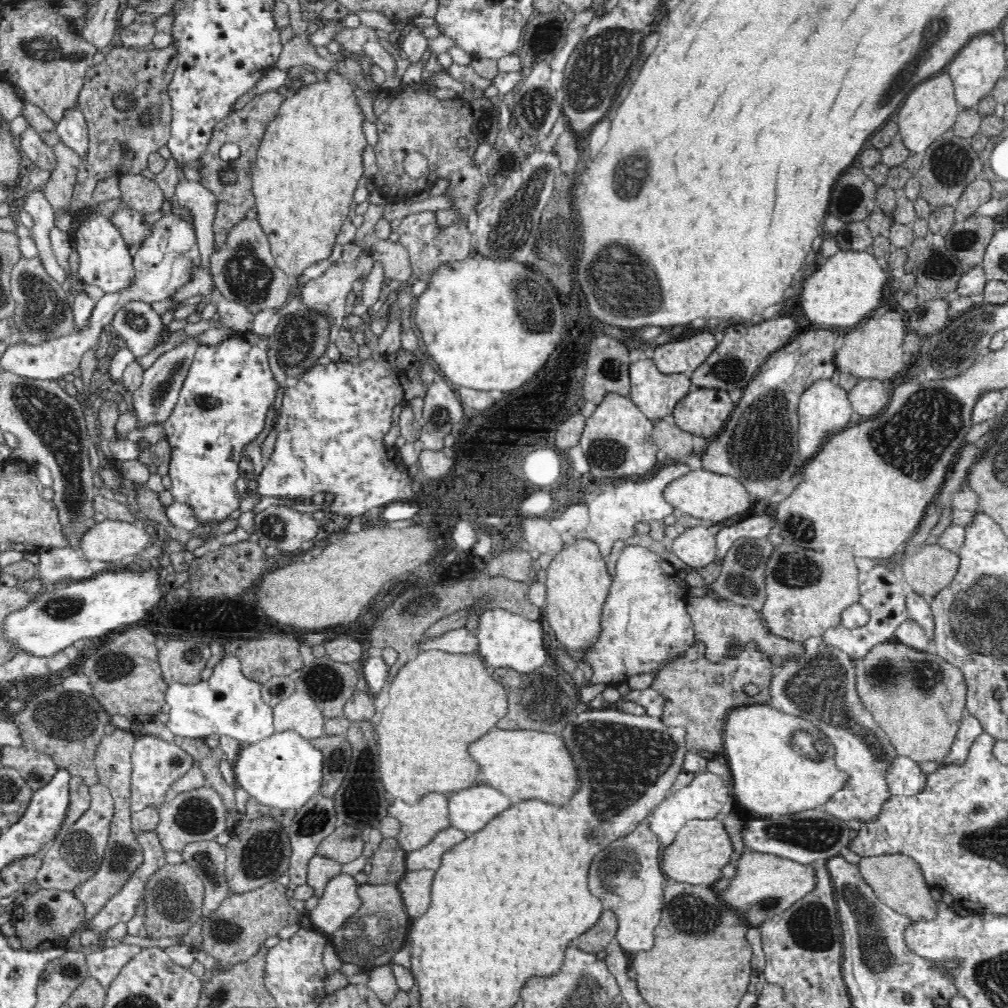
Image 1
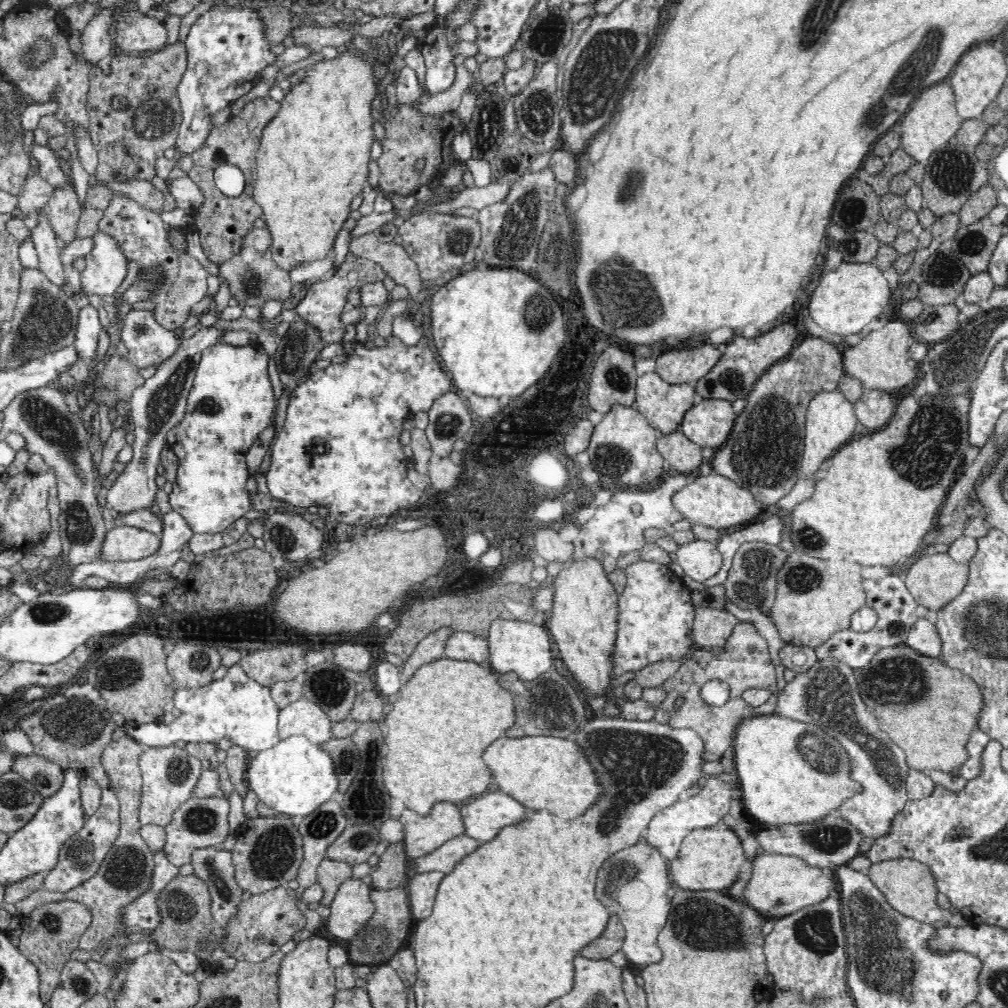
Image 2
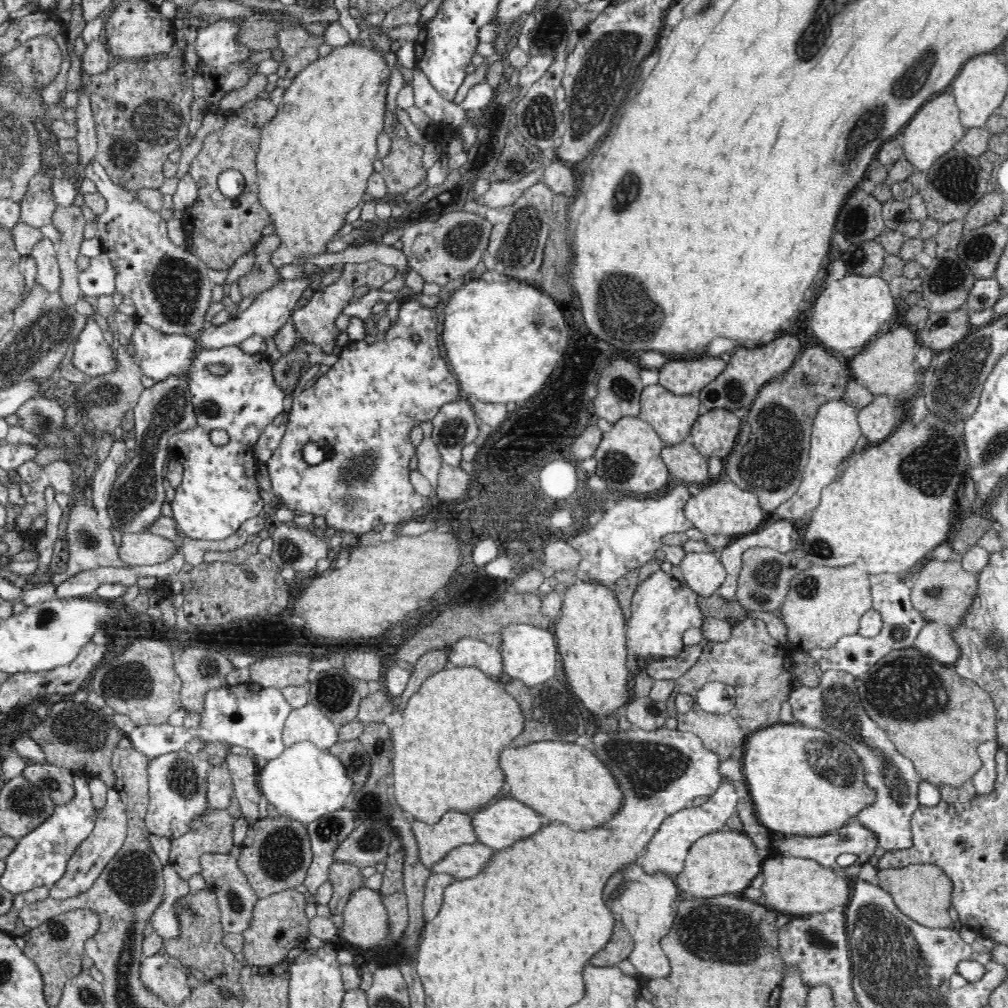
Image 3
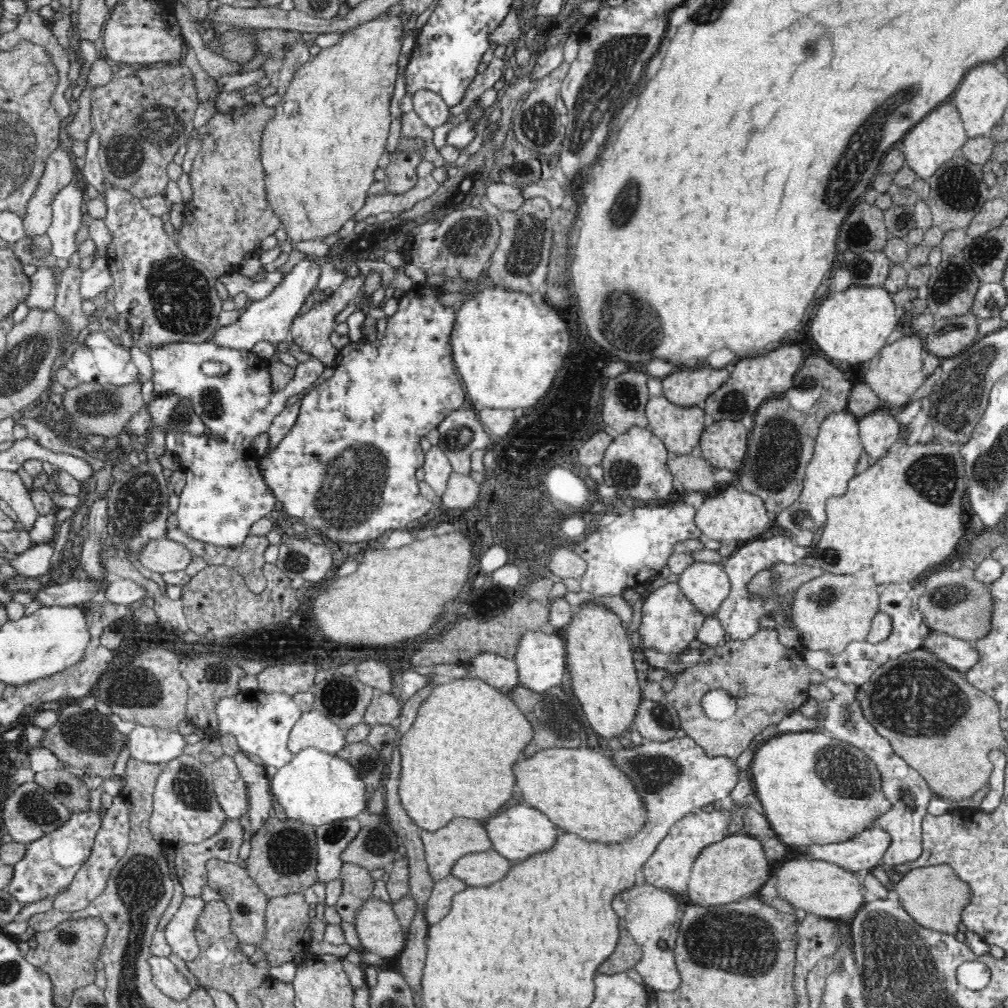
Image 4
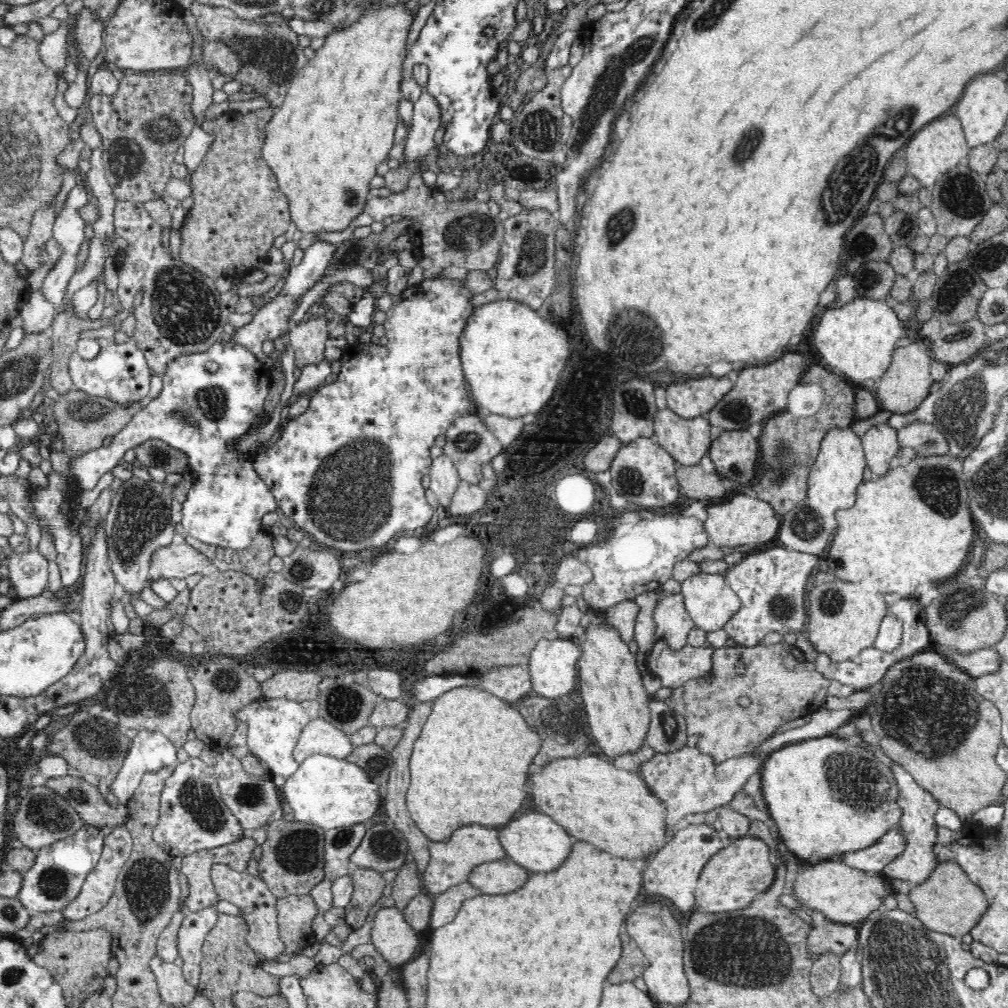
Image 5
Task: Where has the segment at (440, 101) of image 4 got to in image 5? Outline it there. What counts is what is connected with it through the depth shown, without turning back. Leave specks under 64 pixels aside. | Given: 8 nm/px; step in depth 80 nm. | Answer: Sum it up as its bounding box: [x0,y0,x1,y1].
[403,94,441,168]

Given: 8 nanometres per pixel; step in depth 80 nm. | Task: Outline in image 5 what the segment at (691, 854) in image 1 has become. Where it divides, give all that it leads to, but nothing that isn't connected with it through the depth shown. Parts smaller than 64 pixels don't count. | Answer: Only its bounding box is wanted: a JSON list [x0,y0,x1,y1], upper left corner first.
[694,836,775,912]

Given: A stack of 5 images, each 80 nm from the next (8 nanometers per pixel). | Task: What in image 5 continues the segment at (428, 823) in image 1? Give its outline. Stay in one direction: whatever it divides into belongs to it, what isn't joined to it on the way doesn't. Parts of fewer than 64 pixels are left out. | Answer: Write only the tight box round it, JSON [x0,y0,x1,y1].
[423,824,510,897]

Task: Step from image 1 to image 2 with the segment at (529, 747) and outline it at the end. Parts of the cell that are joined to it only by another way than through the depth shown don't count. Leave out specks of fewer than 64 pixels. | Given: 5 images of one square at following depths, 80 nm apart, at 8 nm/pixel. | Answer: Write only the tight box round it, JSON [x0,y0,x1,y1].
[482,735,605,820]

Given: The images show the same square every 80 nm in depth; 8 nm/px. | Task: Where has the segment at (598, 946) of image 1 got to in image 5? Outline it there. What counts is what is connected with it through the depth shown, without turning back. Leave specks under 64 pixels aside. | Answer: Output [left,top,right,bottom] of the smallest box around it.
[607,929,647,983]

